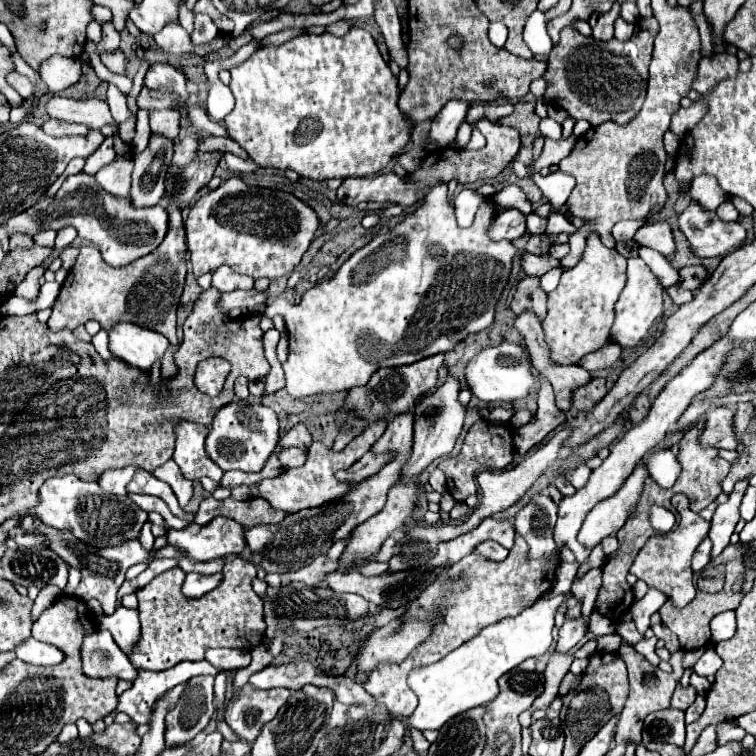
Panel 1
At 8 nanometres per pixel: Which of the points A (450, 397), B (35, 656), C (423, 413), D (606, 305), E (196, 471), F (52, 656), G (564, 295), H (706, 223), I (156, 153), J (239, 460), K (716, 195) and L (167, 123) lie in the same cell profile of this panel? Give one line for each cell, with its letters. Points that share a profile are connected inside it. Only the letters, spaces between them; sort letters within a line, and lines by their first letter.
A C
B F
D G
E
H
I
J
K
L

